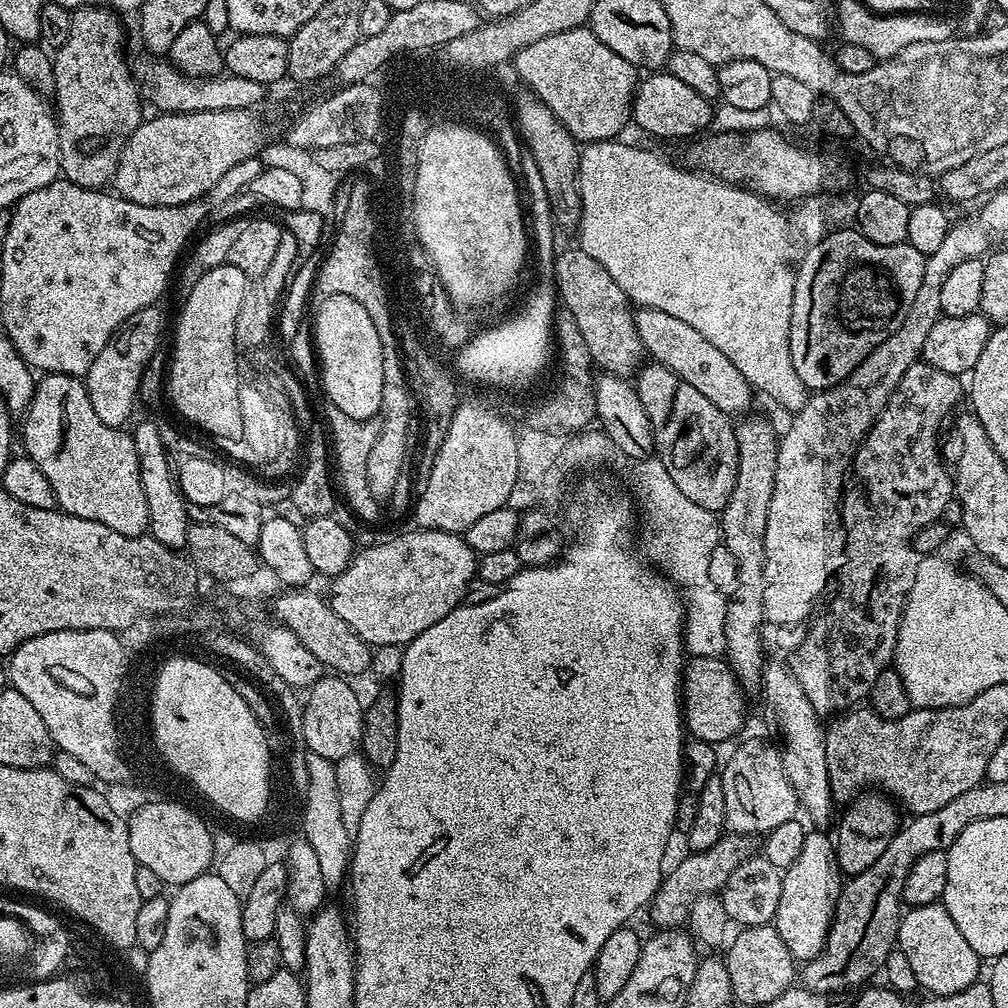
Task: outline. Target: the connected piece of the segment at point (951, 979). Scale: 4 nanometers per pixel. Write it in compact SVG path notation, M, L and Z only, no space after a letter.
M943 903L917 904L909 907L900 917L896 939L899 952L906 954L906 959L909 960L911 969L914 970L916 983L921 989L925 988L925 993L934 996L949 996L958 994L962 990L966 990L966 986L977 983L979 976L976 975L980 972L982 958L973 950L970 942L966 942L966 938L962 938L962 930L958 930L958 926L954 926L954 918L950 918Z

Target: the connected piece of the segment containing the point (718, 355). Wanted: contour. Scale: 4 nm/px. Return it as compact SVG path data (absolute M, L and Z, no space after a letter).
M637 307L634 312L640 347L648 352L661 369L673 372L683 383L689 384L702 398L710 398L718 410L729 414L744 414L752 404L754 389L748 384L741 371L713 343L708 342L687 322L666 314L663 310Z

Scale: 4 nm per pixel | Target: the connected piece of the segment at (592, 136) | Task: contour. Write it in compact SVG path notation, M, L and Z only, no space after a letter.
M591 27L566 30L562 34L550 34L517 52L514 65L518 76L530 89L532 95L537 96L564 123L568 133L577 142L610 140L619 137L621 135L619 132L632 120L632 99L636 96L638 83L637 65L626 62L622 54L614 54L610 46L603 44L593 34Z

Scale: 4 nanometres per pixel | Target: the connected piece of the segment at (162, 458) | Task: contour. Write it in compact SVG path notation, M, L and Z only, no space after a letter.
M144 420L132 430L132 437L135 452L139 454L140 477L147 500L149 533L168 548L181 549L187 545L190 508L177 482L169 453L164 445L163 433L154 423Z

